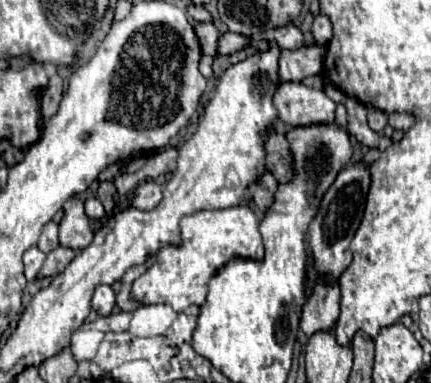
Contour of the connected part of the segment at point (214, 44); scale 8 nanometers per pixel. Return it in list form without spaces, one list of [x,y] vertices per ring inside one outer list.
[[[196,24],[196,32],[200,38],[202,52],[206,56],[214,58],[218,52],[218,38],[220,38],[220,32],[216,30],[216,26],[214,24]]]

